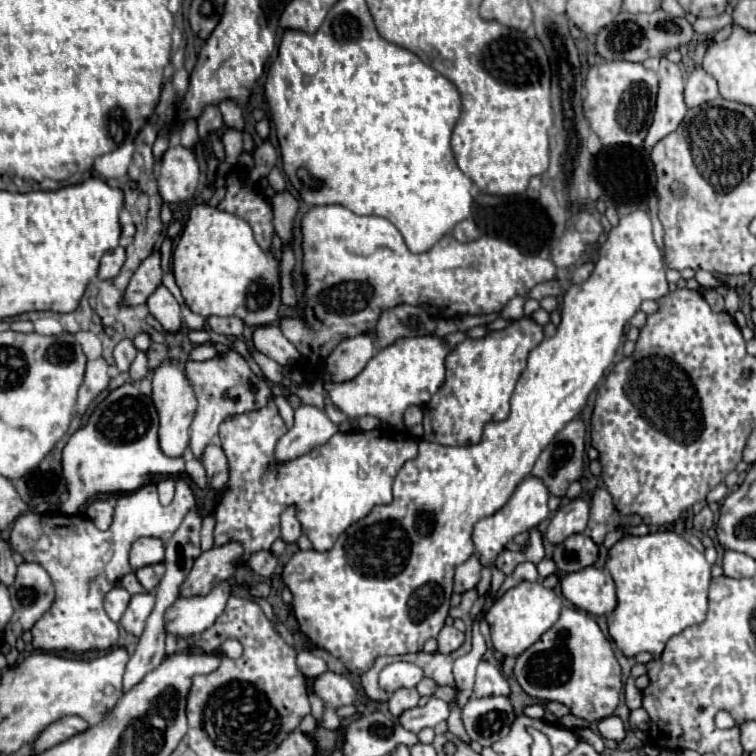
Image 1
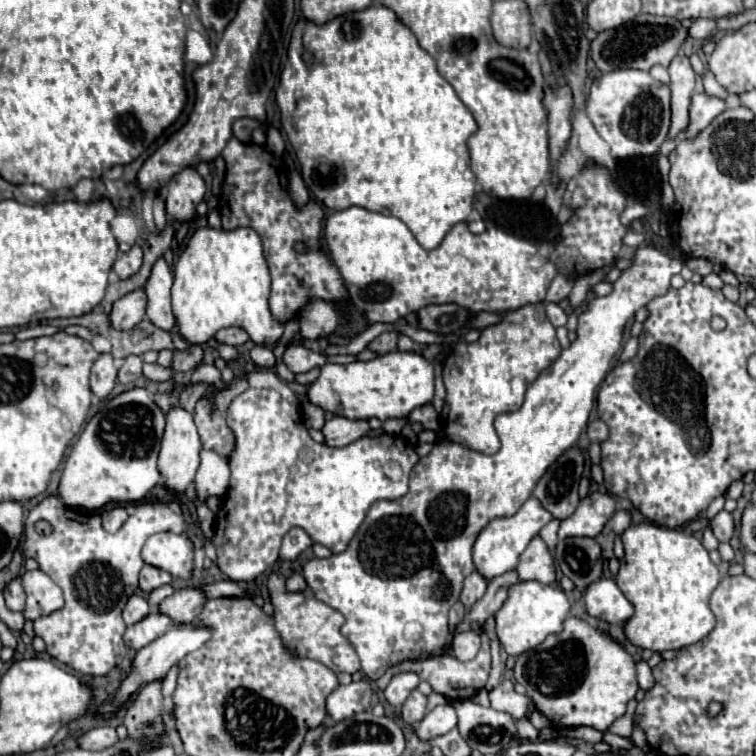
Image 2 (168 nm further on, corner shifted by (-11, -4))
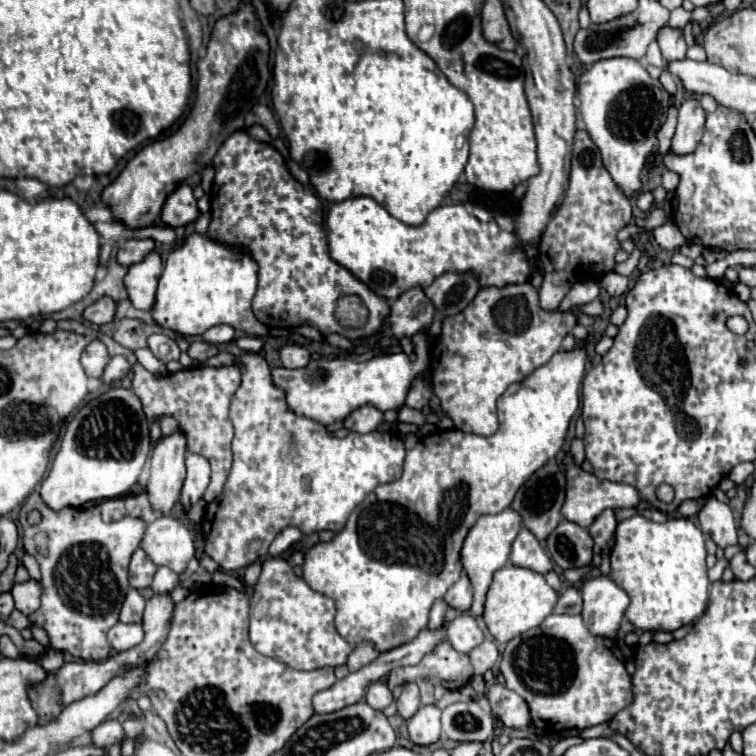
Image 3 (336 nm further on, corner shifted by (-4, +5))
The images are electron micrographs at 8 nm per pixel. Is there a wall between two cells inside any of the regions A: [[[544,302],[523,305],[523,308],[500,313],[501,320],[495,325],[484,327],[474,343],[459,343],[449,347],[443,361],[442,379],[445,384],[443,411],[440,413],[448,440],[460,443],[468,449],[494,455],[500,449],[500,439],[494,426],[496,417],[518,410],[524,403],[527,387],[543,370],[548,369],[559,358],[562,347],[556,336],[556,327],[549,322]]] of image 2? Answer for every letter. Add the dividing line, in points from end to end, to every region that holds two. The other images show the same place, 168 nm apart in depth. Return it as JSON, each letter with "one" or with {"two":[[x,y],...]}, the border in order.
{"A":"one"}

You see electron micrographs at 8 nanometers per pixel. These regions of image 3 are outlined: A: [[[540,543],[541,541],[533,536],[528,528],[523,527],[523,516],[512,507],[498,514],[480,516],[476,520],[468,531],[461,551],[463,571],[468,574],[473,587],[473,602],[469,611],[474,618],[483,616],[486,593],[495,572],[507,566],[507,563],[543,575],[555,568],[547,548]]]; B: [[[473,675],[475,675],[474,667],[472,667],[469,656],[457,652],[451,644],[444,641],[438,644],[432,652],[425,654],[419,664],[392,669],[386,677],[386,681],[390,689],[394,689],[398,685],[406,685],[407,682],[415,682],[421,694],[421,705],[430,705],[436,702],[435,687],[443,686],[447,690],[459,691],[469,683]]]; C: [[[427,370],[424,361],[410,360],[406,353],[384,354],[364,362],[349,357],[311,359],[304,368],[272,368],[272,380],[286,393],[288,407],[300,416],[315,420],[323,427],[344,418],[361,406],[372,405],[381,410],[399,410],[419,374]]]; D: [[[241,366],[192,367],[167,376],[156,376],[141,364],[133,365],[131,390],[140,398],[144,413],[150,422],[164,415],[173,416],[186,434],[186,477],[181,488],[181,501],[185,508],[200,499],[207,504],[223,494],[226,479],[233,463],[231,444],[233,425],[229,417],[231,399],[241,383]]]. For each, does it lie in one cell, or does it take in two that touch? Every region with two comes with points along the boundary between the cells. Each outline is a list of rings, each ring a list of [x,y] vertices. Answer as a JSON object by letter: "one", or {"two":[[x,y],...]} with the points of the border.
{"A":{"two":[[523,527],[511,543],[508,556],[509,562]]},"B":"one","C":"one","D":{"two":[[188,453],[199,453],[209,463],[210,479],[207,488],[202,494],[203,498]]}}

